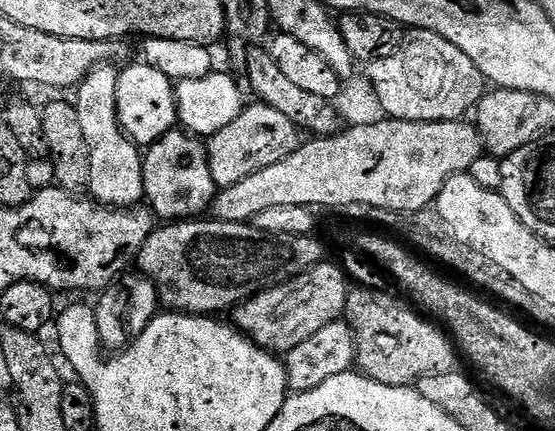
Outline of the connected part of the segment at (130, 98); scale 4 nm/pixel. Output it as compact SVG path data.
M143 61L135 62L120 71L118 85L115 87L115 103L124 134L137 147L147 149L177 126L176 89L166 73L158 73L158 69Z

